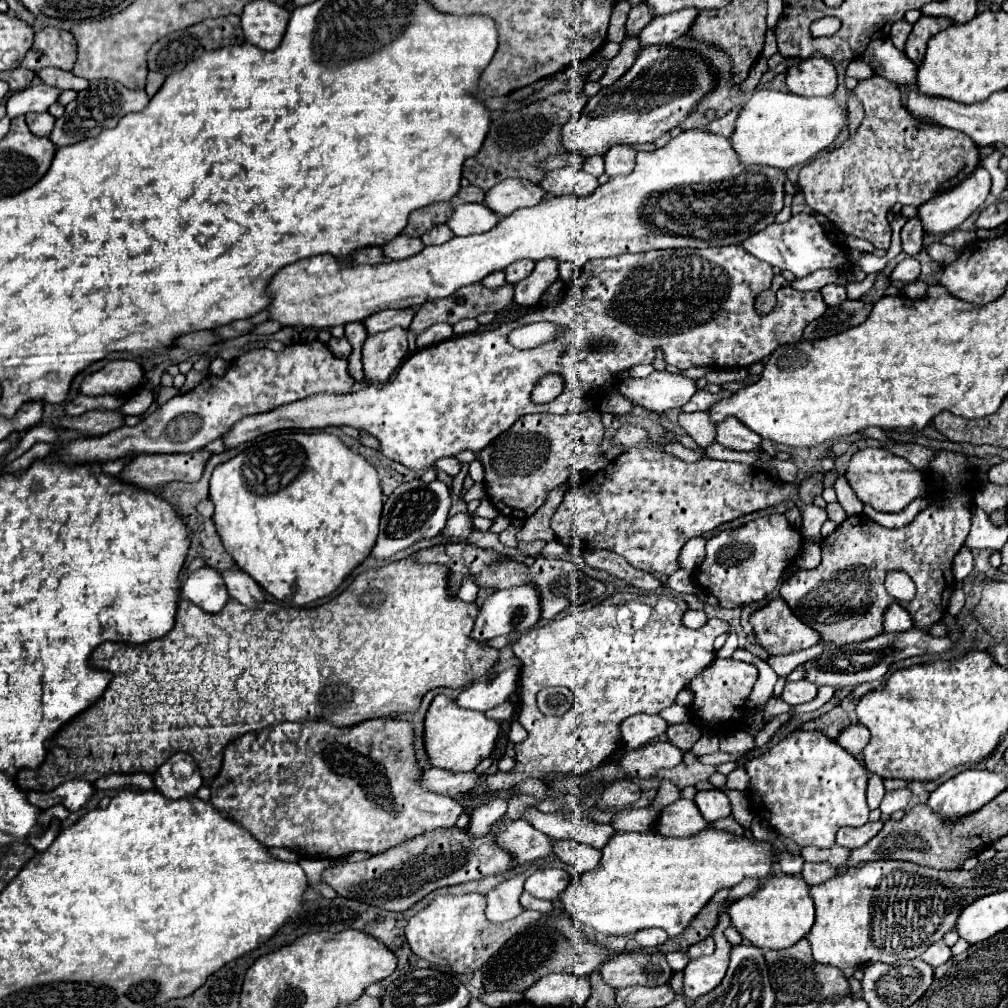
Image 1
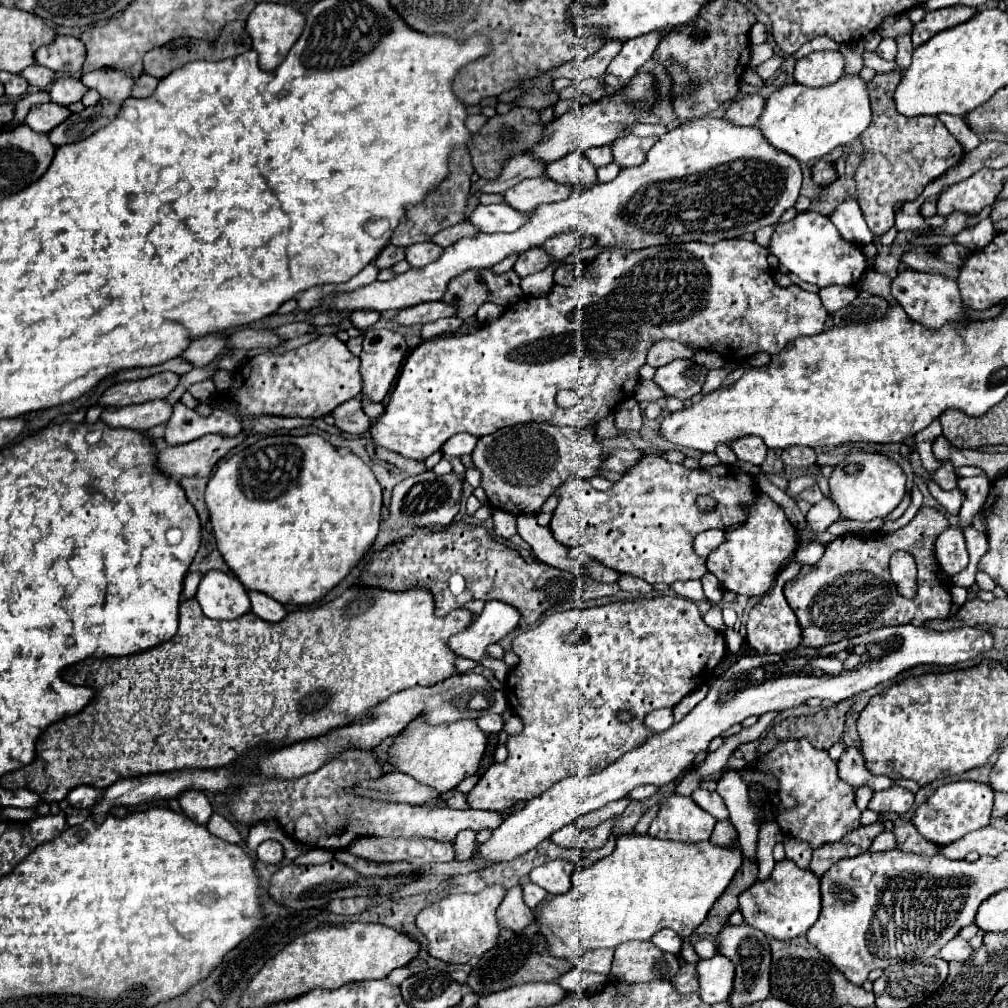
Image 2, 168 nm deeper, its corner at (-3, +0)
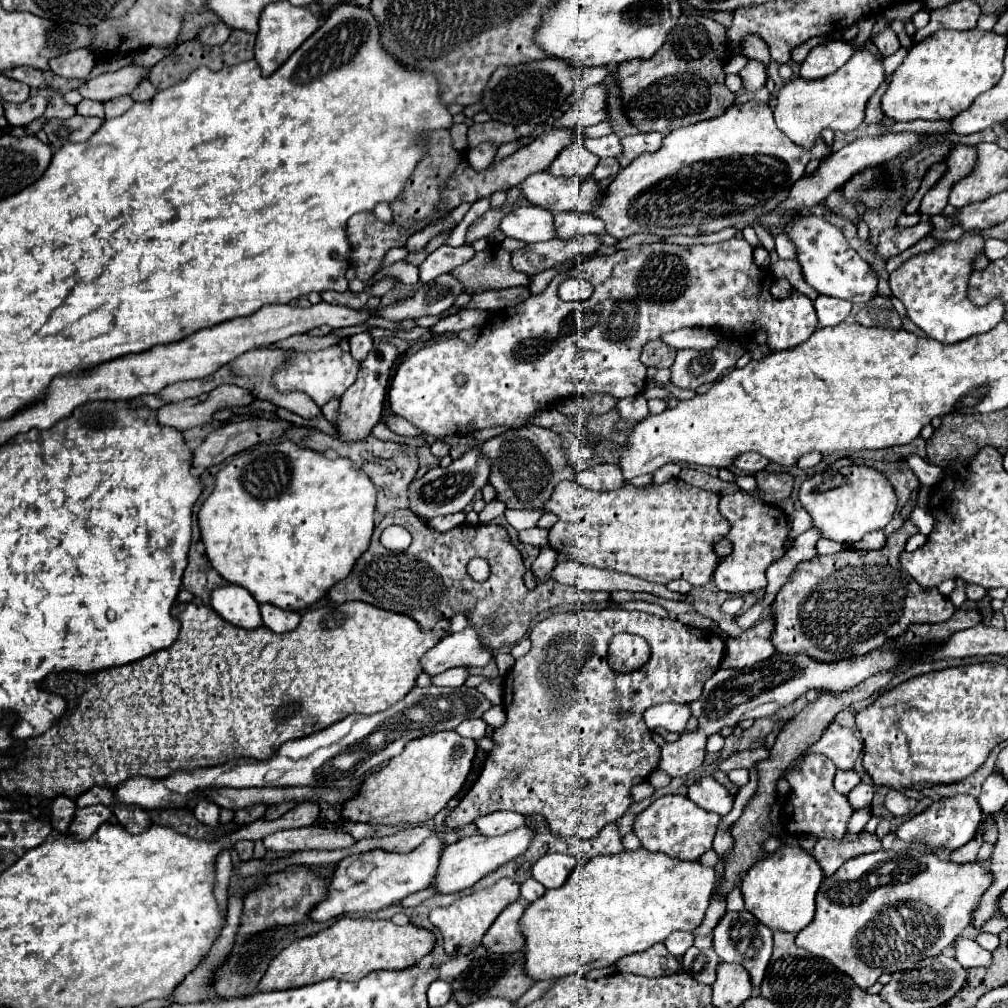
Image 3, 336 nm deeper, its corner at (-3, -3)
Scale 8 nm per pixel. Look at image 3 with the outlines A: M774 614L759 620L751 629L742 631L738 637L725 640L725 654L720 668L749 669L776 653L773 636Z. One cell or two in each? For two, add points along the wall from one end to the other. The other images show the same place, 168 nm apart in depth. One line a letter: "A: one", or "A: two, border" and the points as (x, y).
A: one

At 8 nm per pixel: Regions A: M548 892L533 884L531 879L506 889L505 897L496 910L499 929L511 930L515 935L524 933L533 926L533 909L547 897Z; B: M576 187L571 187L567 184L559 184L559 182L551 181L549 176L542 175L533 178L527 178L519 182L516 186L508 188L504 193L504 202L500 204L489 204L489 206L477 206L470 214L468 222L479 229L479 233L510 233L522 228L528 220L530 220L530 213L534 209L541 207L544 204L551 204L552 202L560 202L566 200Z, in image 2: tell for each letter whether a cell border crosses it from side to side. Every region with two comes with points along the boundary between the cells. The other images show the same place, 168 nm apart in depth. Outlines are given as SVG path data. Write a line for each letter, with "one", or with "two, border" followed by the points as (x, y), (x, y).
A: two, border (522, 883), (522, 899), (532, 909)
B: two, border (504, 202), (518, 211), (529, 213)

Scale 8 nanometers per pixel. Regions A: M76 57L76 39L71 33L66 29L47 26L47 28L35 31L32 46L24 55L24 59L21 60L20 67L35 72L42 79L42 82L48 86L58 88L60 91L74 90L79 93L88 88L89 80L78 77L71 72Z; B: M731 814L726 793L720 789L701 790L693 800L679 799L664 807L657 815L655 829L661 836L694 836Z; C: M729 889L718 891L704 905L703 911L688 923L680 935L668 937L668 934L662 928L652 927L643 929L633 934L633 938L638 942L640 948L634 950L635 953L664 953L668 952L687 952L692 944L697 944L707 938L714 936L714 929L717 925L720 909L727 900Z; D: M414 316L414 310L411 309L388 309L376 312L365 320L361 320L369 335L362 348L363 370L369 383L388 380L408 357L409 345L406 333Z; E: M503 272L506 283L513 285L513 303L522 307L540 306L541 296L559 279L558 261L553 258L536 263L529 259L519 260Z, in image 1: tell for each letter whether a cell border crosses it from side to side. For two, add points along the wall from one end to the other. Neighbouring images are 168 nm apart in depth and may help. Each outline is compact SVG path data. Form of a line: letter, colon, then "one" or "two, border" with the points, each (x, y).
A: two, border (70, 71), (59, 67), (47, 66), (40, 68), (35, 73)
B: two, border (693, 800), (700, 813), (708, 825)
C: two, border (669, 937), (659, 946), (640, 947)
D: two, border (406, 329), (397, 325), (383, 331), (368, 334)
E: two, border (535, 263), (532, 271), (513, 285)

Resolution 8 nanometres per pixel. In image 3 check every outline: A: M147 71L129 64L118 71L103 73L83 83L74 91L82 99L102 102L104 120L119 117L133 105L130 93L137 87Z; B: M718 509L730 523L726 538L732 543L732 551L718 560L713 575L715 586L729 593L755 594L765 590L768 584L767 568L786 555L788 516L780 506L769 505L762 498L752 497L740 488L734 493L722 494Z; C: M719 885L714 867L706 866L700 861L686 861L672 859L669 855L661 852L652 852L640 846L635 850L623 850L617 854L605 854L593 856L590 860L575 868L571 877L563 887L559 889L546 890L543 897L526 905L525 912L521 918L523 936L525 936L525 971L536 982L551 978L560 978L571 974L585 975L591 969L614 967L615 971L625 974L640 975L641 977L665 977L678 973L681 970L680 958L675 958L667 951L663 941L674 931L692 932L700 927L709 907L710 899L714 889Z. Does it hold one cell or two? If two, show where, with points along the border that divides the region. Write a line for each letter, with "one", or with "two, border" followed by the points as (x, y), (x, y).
A: two, border (129, 95), (115, 96), (102, 102)
B: one
C: two, border (661, 942), (656, 942), (646, 950), (624, 955), (614, 964), (614, 967)

